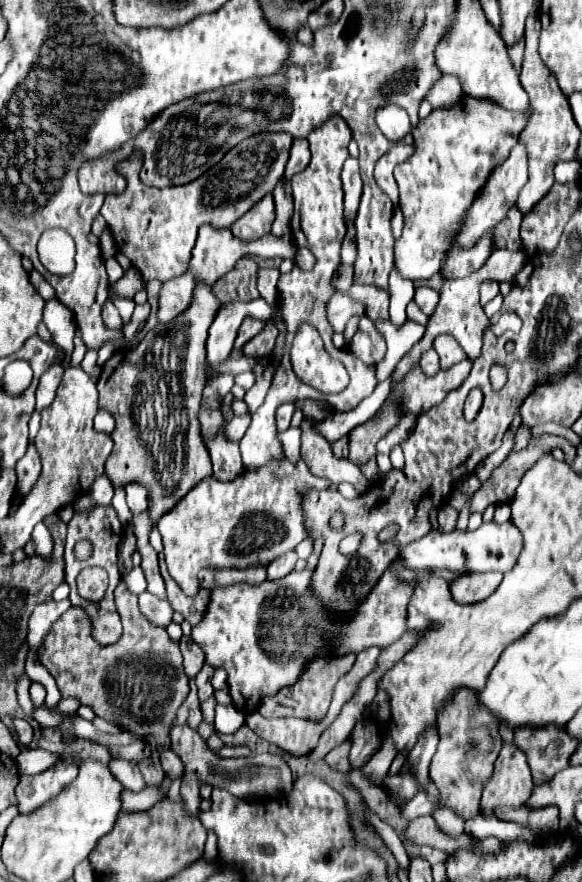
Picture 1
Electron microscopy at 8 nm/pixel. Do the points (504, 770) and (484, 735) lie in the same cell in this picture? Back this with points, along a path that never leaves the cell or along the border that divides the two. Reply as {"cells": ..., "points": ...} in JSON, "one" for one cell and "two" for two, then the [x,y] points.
{"cells":"two","points":[[480,815],[480,801],[485,784],[493,773],[495,760],[498,758],[504,743]]}

